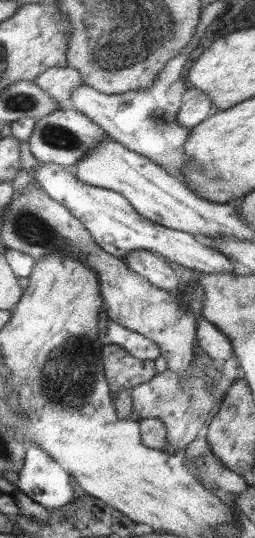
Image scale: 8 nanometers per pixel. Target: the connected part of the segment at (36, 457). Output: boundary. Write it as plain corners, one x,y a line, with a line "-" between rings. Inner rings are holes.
26,445
25,458
17,473
19,491
34,503
49,510
72,502
69,474
37,445

